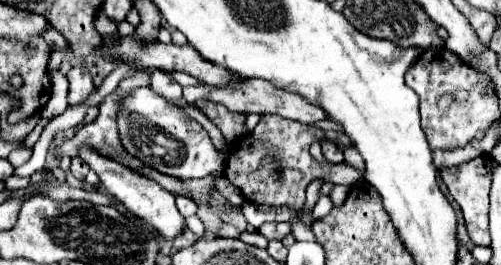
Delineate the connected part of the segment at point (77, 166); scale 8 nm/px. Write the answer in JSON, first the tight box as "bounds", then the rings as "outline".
{"bounds":[70,157,90,179],"outline":[[[74,157],[72,159],[72,167],[70,167],[70,173],[76,177],[76,179],[84,179],[86,175],[88,175],[88,171],[90,171],[90,167],[80,159],[80,157]]]}

